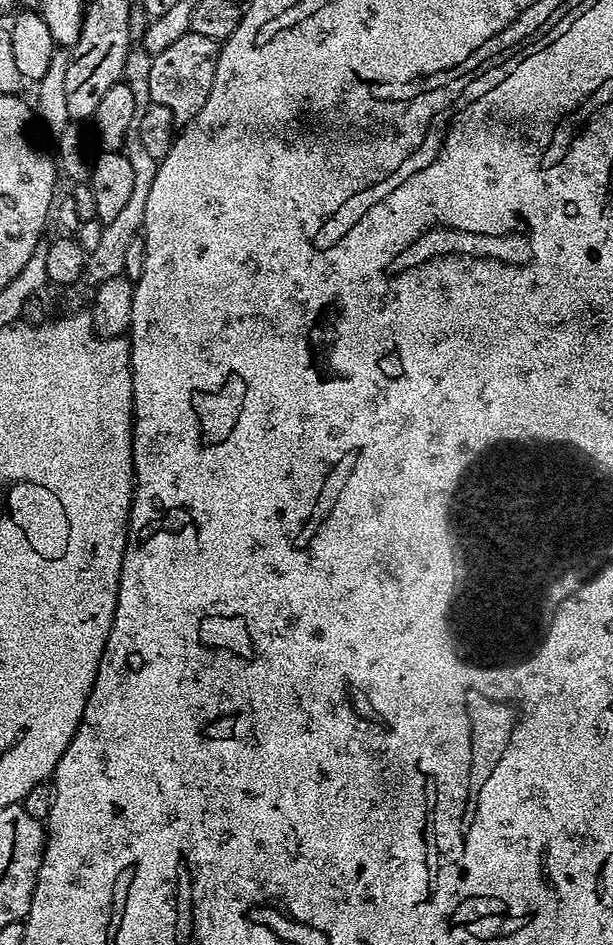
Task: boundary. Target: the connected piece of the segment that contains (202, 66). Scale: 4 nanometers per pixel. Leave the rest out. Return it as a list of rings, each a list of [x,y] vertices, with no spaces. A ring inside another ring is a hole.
[[[188,31],[178,42],[171,43],[162,53],[153,55],[150,66],[150,101],[161,104],[171,110],[176,116],[177,125],[183,126],[193,120],[206,106],[206,98],[210,98],[210,86],[214,86],[214,74],[218,70],[218,58],[220,57],[221,45],[210,38],[202,38],[202,34]]]

